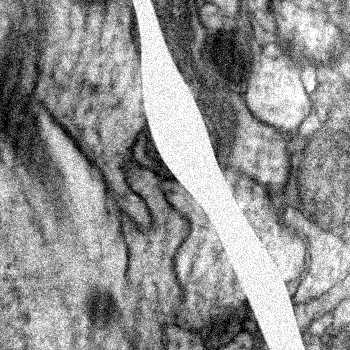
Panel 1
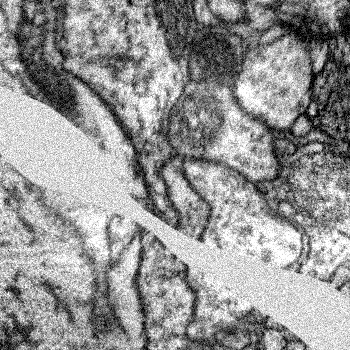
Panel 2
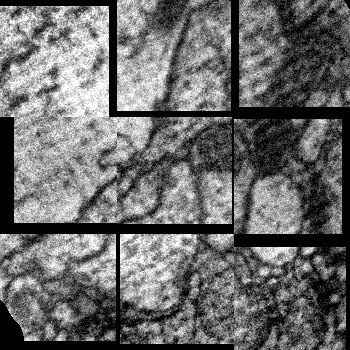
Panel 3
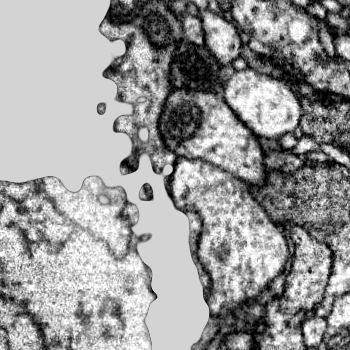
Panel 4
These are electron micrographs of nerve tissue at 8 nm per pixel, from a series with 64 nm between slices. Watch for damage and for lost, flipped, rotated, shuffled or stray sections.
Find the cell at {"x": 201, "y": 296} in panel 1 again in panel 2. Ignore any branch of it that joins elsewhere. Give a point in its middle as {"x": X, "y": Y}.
{"x": 248, "y": 244}

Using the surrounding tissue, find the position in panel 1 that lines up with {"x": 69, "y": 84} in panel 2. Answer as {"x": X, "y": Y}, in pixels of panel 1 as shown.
{"x": 33, "y": 109}

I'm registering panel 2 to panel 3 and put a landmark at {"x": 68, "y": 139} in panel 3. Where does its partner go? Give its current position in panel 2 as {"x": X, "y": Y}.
{"x": 77, "y": 283}

